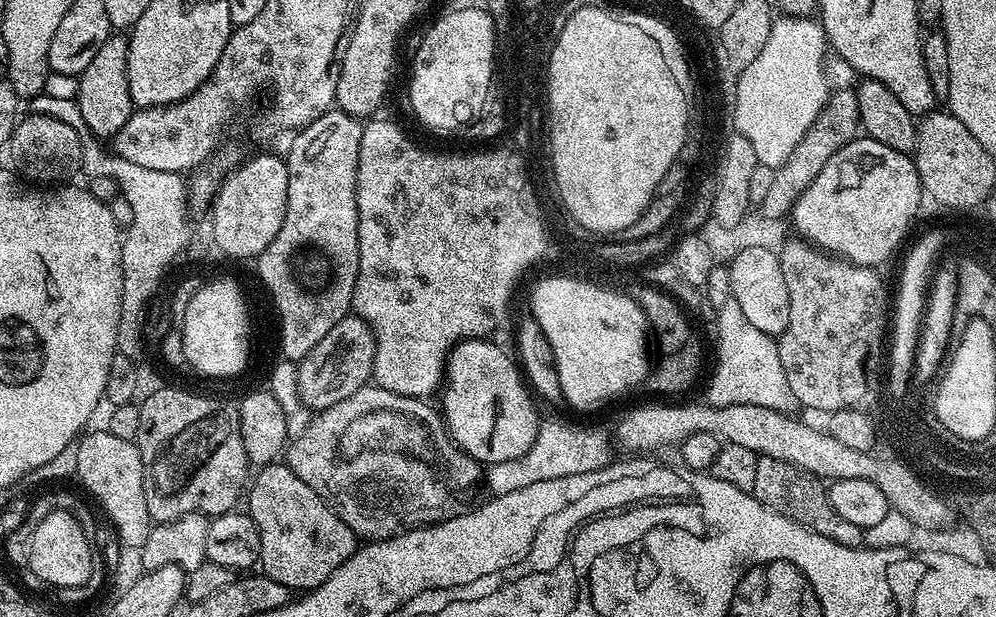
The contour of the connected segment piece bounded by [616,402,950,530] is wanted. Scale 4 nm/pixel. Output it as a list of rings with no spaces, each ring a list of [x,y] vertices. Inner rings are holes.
[[[660,402],[664,404],[652,404],[649,408],[636,408],[632,413],[629,414],[628,417],[625,418],[624,421],[621,422],[620,425],[616,428],[616,436],[620,439],[620,444],[625,448],[628,452],[652,452],[655,448],[664,448],[667,444],[672,444],[672,446],[679,445],[680,441],[687,438],[690,434],[694,434],[695,432],[705,432],[706,434],[714,434],[715,436],[720,437],[721,441],[733,444],[734,446],[746,446],[746,450],[754,450],[760,456],[770,456],[772,458],[778,458],[786,462],[787,464],[794,464],[797,468],[800,469],[801,472],[813,477],[819,478],[819,476],[828,476],[827,479],[829,481],[841,480],[842,478],[866,478],[867,480],[872,480],[878,486],[878,490],[882,490],[882,494],[886,494],[886,498],[888,499],[889,505],[892,505],[897,511],[902,514],[906,514],[906,518],[910,518],[912,524],[917,528],[936,528],[935,530],[940,530],[945,527],[949,523],[948,520],[948,512],[950,516],[950,508],[947,503],[941,497],[933,494],[932,490],[928,487],[927,484],[924,483],[923,479],[907,463],[899,464],[896,460],[888,460],[883,464],[882,461],[876,457],[876,454],[872,452],[863,452],[862,450],[854,450],[851,446],[845,446],[843,442],[838,442],[838,438],[834,438],[829,434],[826,430],[821,430],[820,432],[816,428],[811,428],[808,424],[803,424],[800,420],[795,420],[794,417],[788,416],[787,411],[781,410],[779,408],[767,408],[766,406],[758,406],[757,404],[731,404],[730,406],[726,406],[725,408],[713,408],[711,404],[707,402],[701,402],[701,404],[672,404],[676,402]]]

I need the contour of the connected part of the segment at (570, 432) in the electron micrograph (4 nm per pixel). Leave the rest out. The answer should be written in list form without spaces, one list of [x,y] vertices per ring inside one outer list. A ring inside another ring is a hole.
[[[545,419],[526,454],[510,458],[507,462],[487,465],[486,484],[488,480],[489,493],[492,496],[514,494],[514,490],[527,490],[535,484],[550,484],[574,474],[607,468],[613,460],[612,448],[598,429],[579,428],[576,424],[559,424],[556,420]]]

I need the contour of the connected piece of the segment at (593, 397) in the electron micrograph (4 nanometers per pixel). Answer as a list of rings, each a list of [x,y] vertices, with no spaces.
[[[548,276],[532,292],[531,315],[541,324],[542,330],[549,339],[550,346],[553,348],[553,358],[556,360],[558,378],[561,380],[561,390],[564,399],[568,404],[572,403],[576,408],[592,408],[595,404],[600,404],[603,400],[612,400],[615,396],[623,394],[627,388],[632,388],[635,384],[643,385],[650,371],[650,360],[648,364],[648,344],[650,348],[650,329],[644,320],[642,310],[634,301],[623,291],[611,292],[608,288],[599,288],[596,284],[591,284],[588,280],[575,280],[572,276]]]

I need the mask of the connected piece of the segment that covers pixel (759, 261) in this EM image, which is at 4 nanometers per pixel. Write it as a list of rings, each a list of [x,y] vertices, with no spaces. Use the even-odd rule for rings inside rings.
[[[752,244],[733,258],[727,270],[732,287],[731,299],[742,306],[742,314],[746,314],[750,326],[762,330],[767,336],[780,337],[790,322],[790,294],[786,294],[786,278],[782,278],[779,255],[764,244]]]

